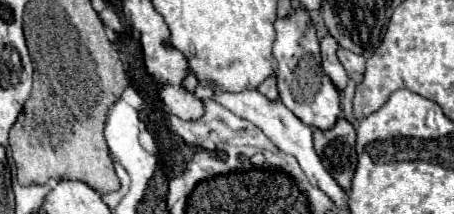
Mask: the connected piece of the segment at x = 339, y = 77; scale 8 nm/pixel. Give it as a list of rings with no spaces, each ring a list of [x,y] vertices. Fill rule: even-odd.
[[[326,35],[320,41],[320,47],[322,47],[322,69],[324,69],[324,73],[332,79],[332,83],[338,91],[344,91],[344,87],[348,83],[348,75],[336,57],[338,47],[332,45],[332,35]]]

